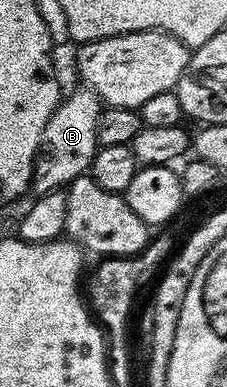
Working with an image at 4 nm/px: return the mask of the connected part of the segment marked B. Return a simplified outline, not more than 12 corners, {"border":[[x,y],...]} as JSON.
{"border":[[89,87],[62,100],[33,163],[34,194],[90,172],[103,101]]}

